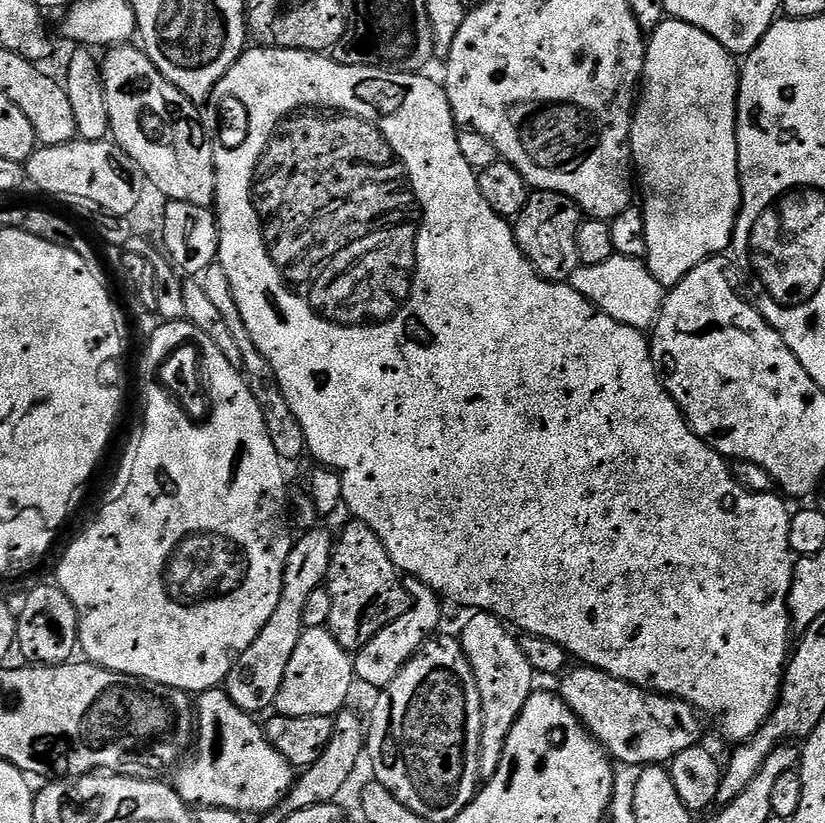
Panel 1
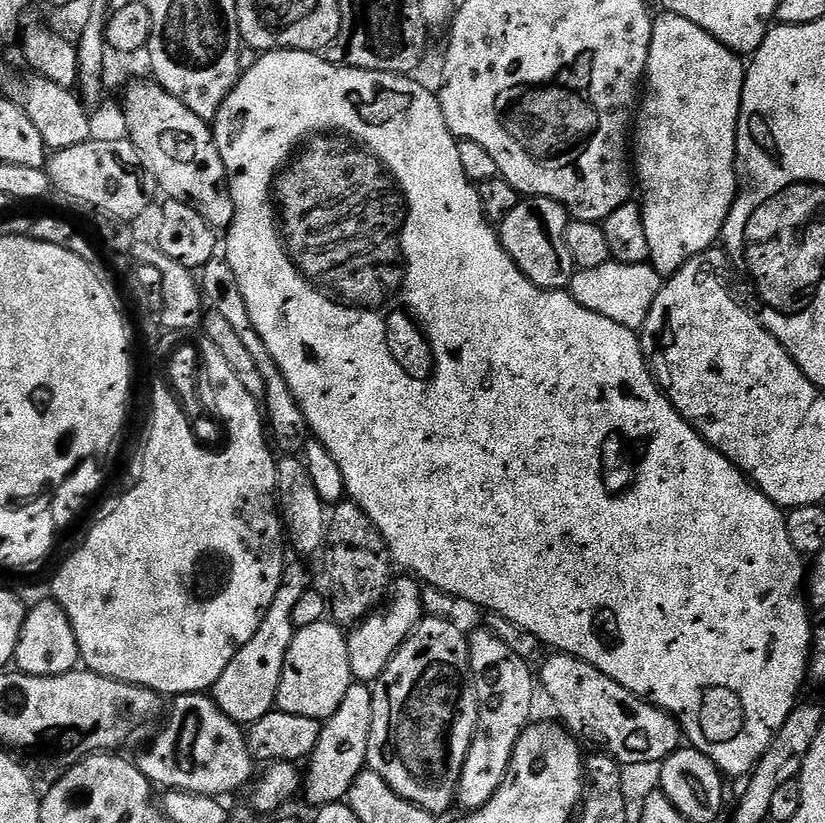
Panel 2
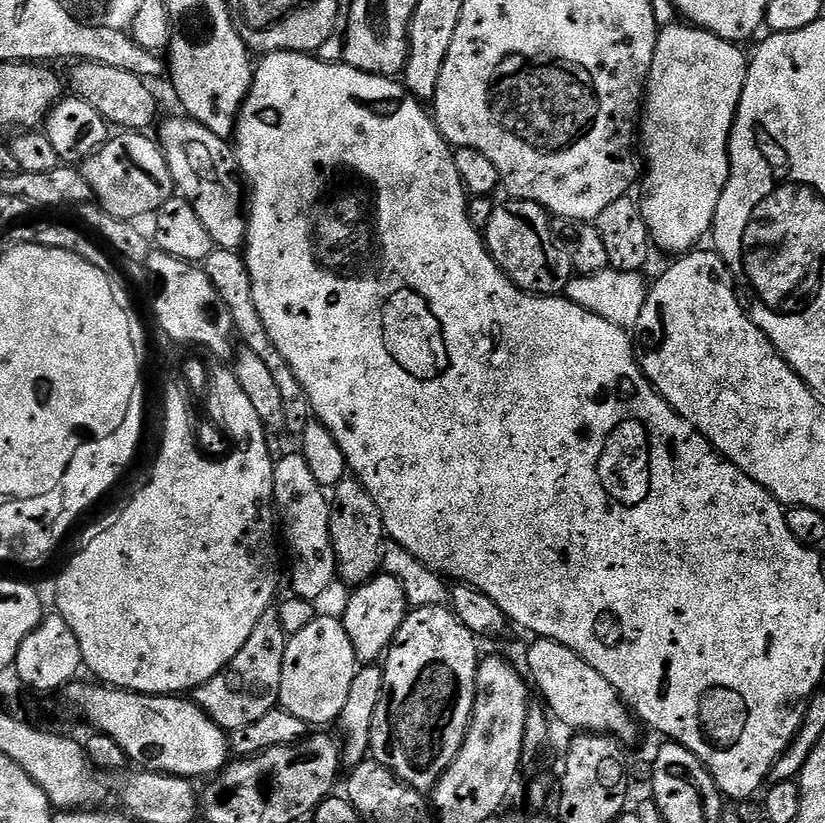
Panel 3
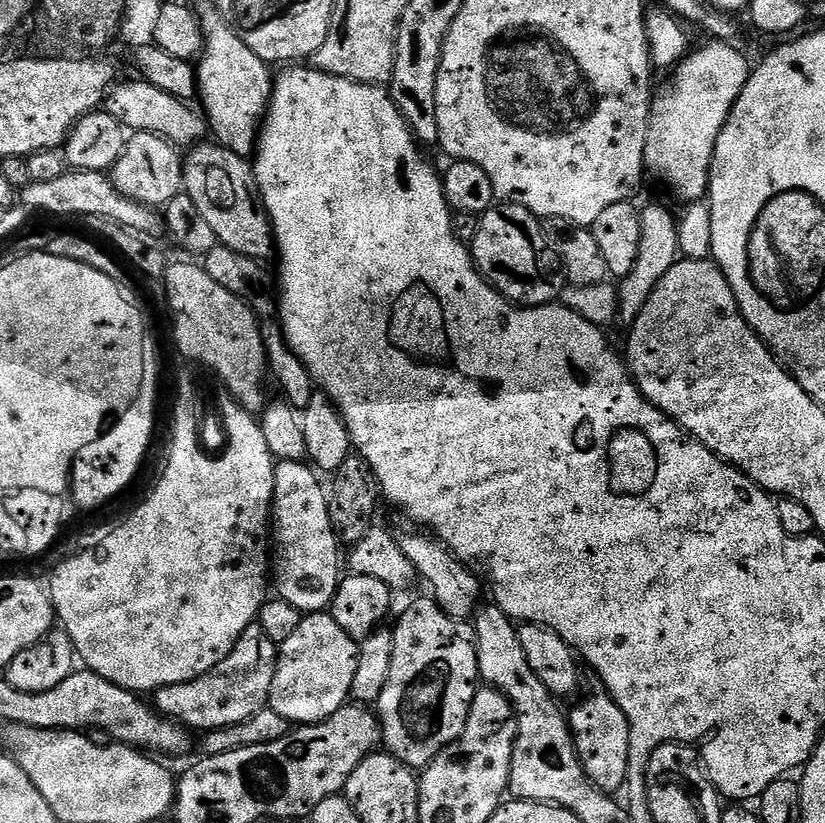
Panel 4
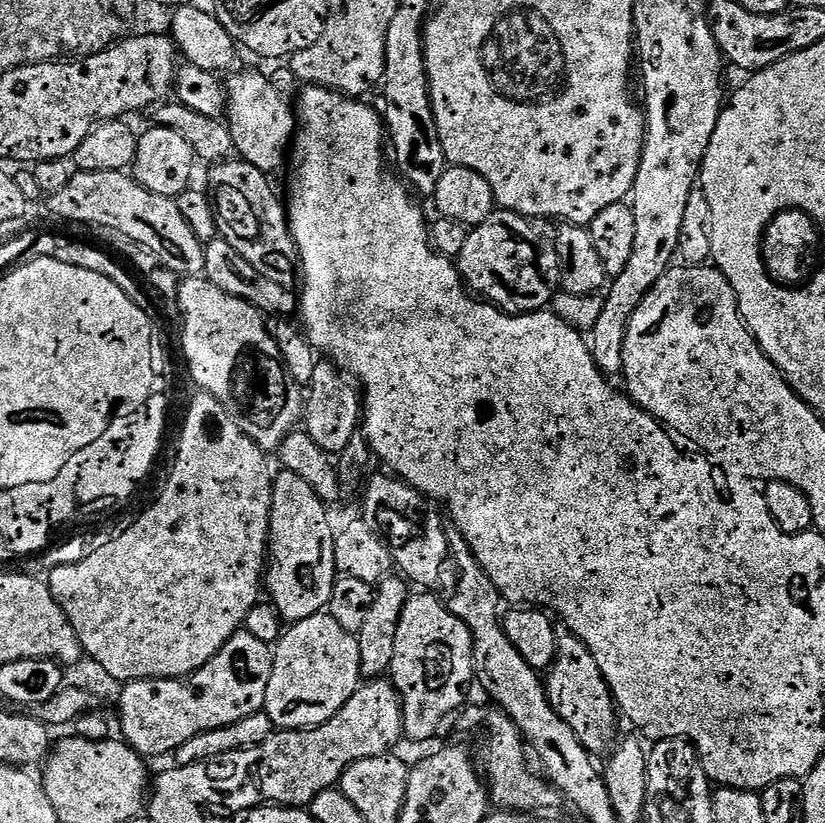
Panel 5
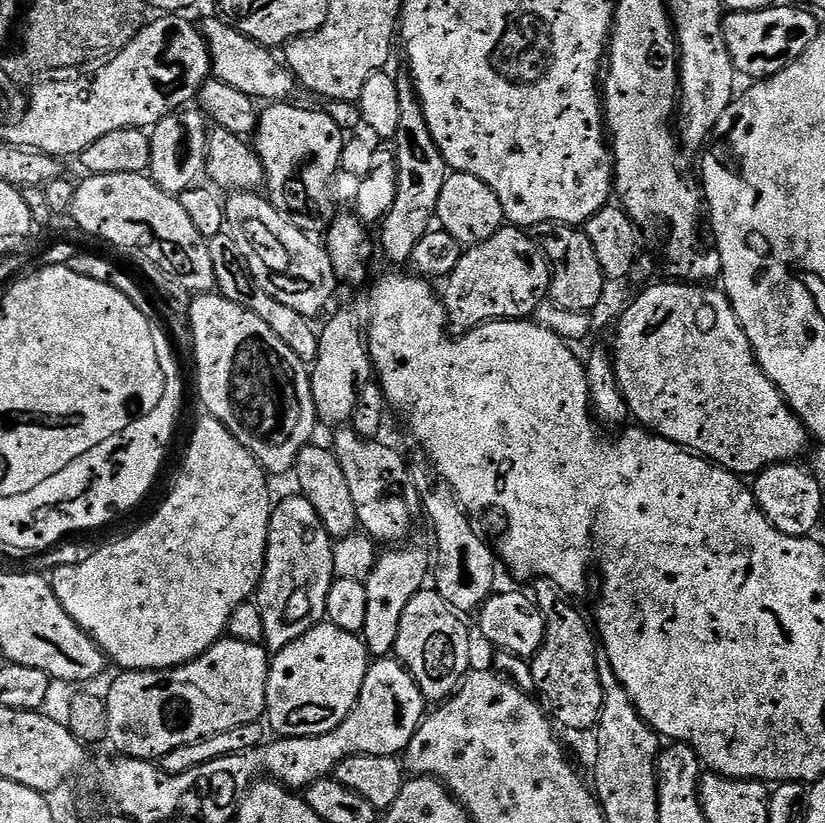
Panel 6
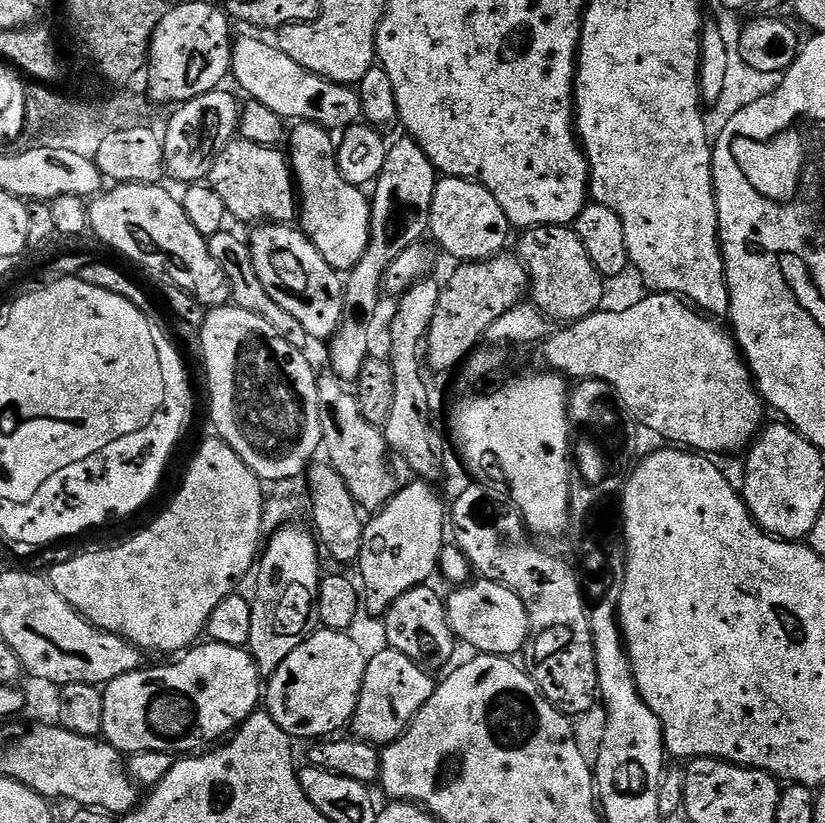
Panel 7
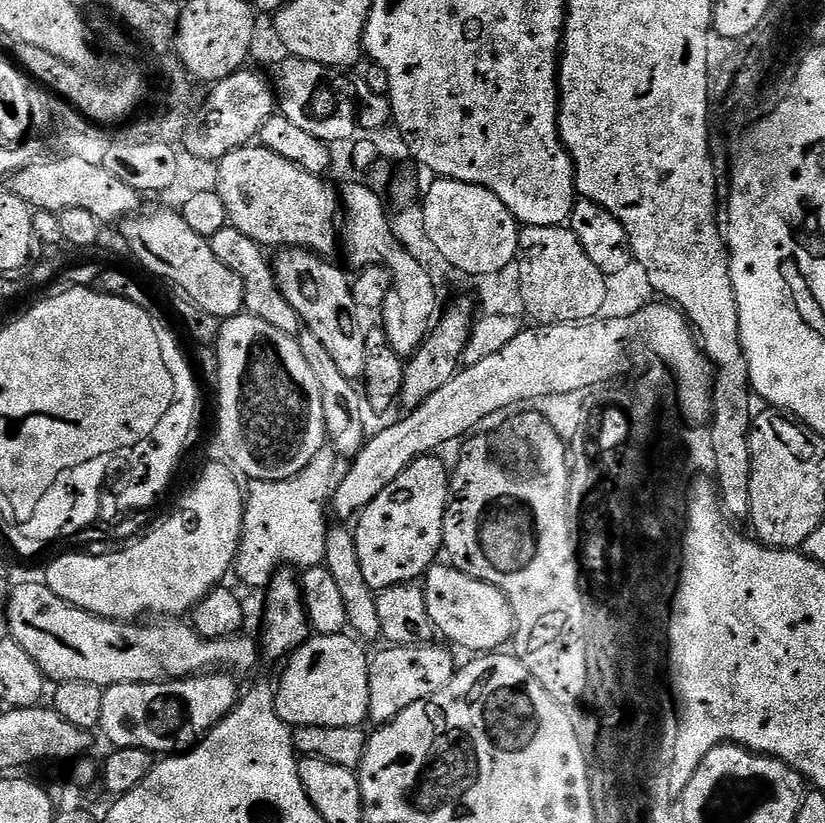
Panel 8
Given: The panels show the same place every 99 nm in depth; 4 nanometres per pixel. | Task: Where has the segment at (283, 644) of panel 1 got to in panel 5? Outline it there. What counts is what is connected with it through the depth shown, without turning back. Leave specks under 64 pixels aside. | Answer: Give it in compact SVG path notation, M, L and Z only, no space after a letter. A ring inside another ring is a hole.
M247 630L235 632L230 638L230 642L226 642L226 646L222 646L222 650L218 650L218 654L214 654L214 658L210 658L210 662L206 662L206 666L202 666L196 672L192 672L189 676L175 676L174 678L166 678L165 680L130 680L123 685L124 688L120 692L120 724L118 720L118 728L122 733L123 739L130 747L145 758L151 756L168 756L171 757L182 746L186 746L186 742L190 742L190 738L198 738L198 734L209 732L210 730L218 730L218 726L230 726L230 722L242 722L242 718L250 718L250 714L264 711L264 703L266 702L266 686L270 686L270 674L272 673L272 658L274 655L273 645L254 638L254 634L250 634Z

